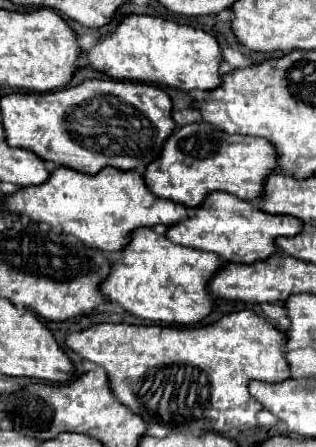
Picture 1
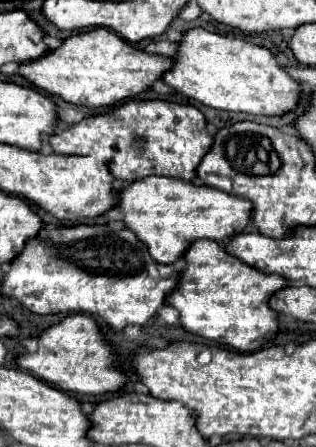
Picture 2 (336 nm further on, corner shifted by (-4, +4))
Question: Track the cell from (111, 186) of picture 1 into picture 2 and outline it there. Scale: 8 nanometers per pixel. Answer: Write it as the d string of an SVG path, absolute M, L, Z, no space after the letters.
M148 176L126 184L118 190L118 208L124 214L122 222L140 242L146 244L156 262L176 262L188 244L198 238L226 240L242 232L250 224L250 202L240 196L230 196L218 188L196 186L186 180Z

